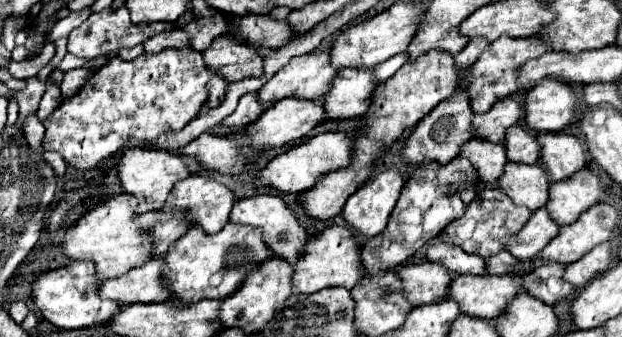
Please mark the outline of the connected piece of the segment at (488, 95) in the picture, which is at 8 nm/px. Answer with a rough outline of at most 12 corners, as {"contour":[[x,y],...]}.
{"contour":[[501,36],[469,66],[473,114],[519,90],[517,68],[549,52],[537,36]]}

